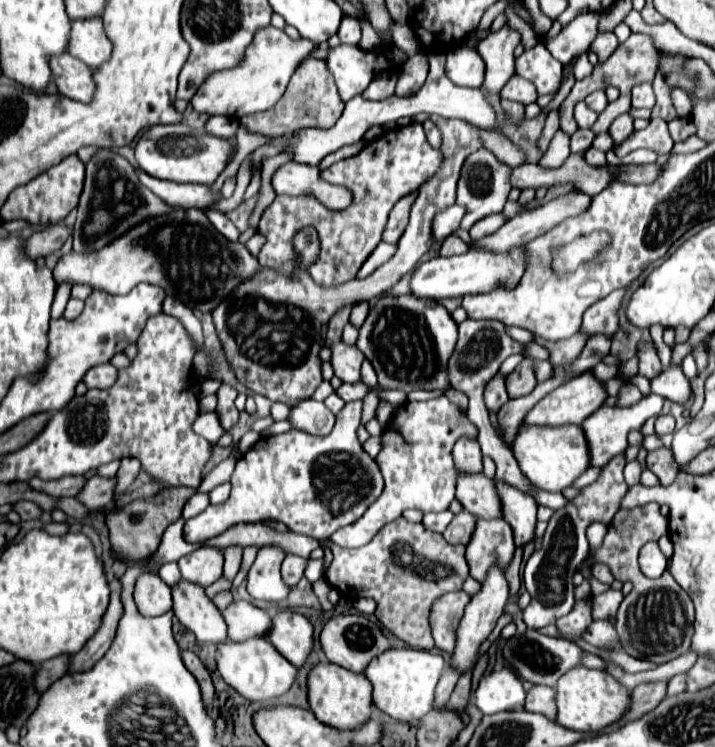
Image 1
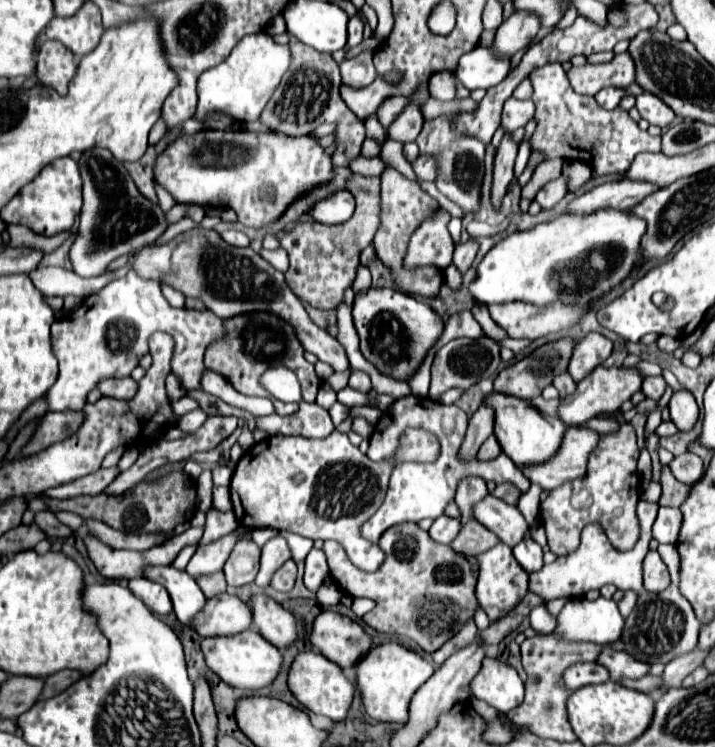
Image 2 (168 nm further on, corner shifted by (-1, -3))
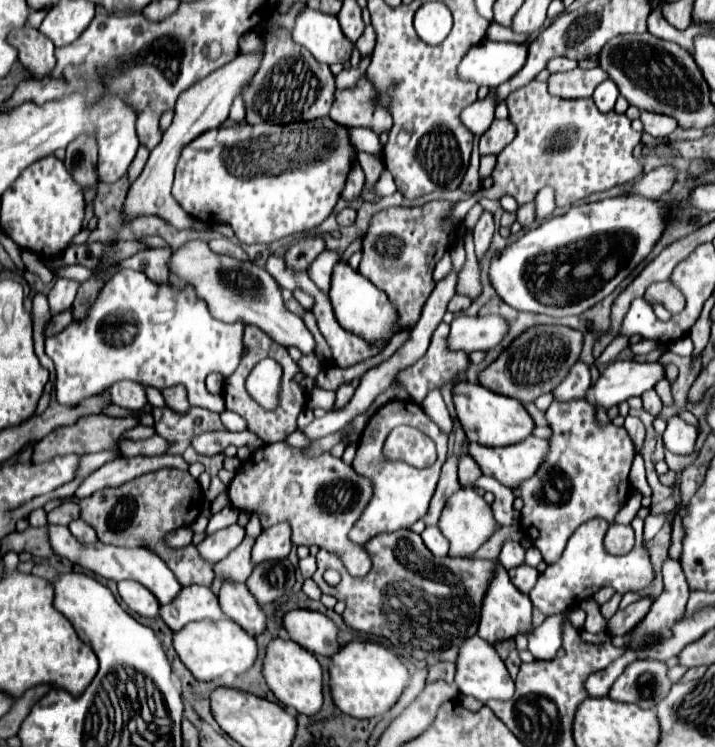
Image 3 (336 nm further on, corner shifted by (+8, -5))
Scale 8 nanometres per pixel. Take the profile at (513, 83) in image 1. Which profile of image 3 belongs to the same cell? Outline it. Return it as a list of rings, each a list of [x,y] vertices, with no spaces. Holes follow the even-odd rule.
[[[495,120],[479,140],[479,154],[497,156],[515,138],[515,126],[509,120]]]

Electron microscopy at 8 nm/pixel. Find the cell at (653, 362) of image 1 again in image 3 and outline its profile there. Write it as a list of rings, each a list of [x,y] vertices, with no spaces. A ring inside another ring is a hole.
[[[649,390],[649,392],[645,392],[641,398],[643,398],[643,408],[645,408],[649,414],[657,416],[657,414],[661,412],[663,404],[661,404],[661,398],[657,396],[657,392],[655,392],[655,390]]]

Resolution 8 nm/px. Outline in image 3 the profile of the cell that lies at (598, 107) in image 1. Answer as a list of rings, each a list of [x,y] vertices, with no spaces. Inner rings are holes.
[[[605,80],[595,88],[593,100],[595,100],[595,104],[597,104],[597,108],[601,112],[609,112],[609,110],[613,110],[617,96],[619,96],[619,90],[617,90],[615,82],[613,80]]]

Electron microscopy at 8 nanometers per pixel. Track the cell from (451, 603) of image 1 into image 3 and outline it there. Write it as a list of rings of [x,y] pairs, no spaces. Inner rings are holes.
[[[435,662],[429,670],[429,680],[445,680],[447,684],[453,682],[455,664],[453,662]]]

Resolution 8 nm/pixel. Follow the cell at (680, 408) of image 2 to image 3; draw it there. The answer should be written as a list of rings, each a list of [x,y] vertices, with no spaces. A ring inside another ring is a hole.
[[[679,416],[667,422],[667,430],[663,432],[663,442],[669,452],[689,456],[695,452],[695,440],[697,440],[697,430],[687,422],[683,422]]]

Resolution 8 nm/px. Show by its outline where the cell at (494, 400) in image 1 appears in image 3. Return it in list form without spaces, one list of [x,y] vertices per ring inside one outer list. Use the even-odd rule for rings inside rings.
[[[455,456],[447,458],[447,462],[443,464],[443,470],[441,470],[441,480],[437,484],[437,490],[433,494],[433,500],[431,500],[431,506],[429,506],[429,512],[423,516],[423,522],[425,526],[433,526],[437,524],[439,520],[439,514],[447,502],[447,498],[451,494],[455,494],[461,486],[459,486],[459,480],[457,480],[457,460]]]

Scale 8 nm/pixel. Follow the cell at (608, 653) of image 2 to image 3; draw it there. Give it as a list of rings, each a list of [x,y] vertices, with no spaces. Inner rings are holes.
[[[635,660],[613,684],[609,696],[617,702],[637,704],[641,708],[655,708],[657,700],[673,686],[667,676],[667,664],[657,660]]]

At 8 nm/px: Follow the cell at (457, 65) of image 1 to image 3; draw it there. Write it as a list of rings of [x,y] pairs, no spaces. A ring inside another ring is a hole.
[[[483,40],[469,50],[459,64],[459,76],[463,80],[477,82],[479,86],[497,88],[525,66],[527,46],[511,42]]]

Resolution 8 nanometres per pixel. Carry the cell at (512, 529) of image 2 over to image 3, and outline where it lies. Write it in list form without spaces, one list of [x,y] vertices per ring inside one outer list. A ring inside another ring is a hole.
[[[507,542],[499,554],[499,564],[509,570],[517,568],[521,562],[525,562],[525,550],[521,548],[519,542]]]

